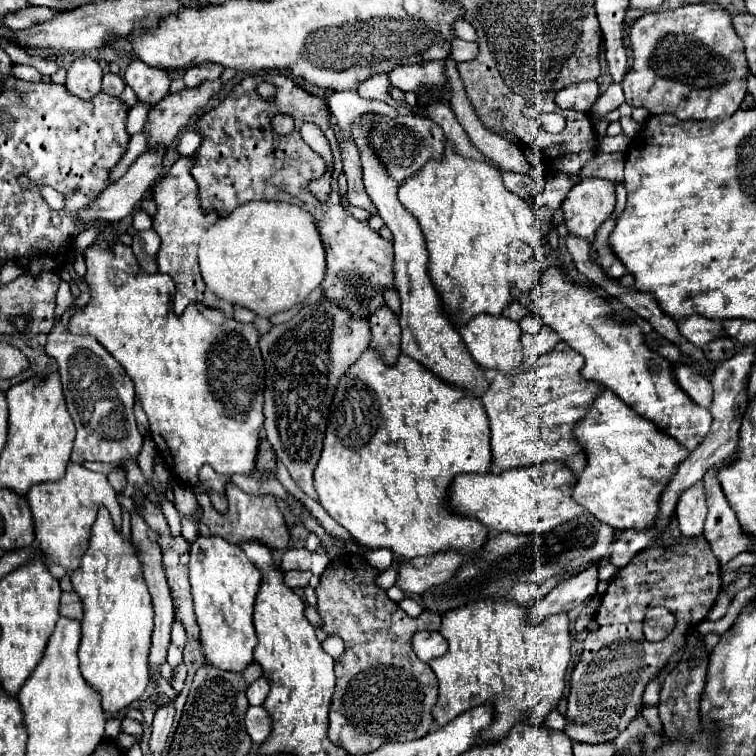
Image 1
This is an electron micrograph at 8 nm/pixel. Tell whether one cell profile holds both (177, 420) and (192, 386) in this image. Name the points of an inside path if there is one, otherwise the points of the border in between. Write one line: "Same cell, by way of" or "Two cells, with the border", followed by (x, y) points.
Same cell, by way of (178, 401)

